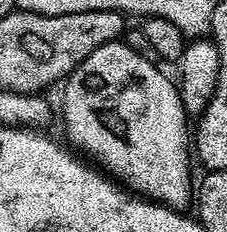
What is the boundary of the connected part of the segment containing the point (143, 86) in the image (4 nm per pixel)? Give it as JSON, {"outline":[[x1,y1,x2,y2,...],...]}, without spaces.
{"outline":[[121,39,113,40,104,46,94,48,92,54,88,54,88,58,81,60,78,67,75,68,69,76,65,77,64,85,66,84,66,89,62,92,62,120,66,123,66,136,70,139,70,141,68,141,69,147,81,153,87,161,101,166,104,169,105,175,117,181,123,189,129,190,131,193,137,194,139,197,145,198,151,202,164,204,167,208,186,210,186,207,188,207,189,204,191,207,192,204,192,180,190,184,192,136,191,133,190,136,186,133,188,115,185,106,182,104,179,85,175,83,174,80,173,82,170,81,157,67,159,67,159,65,155,63,155,61,144,58,140,54,136,54,136,50,132,50]]}

